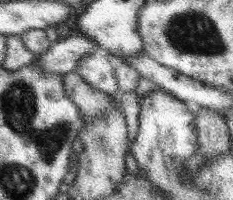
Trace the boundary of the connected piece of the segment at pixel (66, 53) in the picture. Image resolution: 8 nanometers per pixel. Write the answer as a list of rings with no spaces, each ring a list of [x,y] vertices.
[[[79,32],[77,36],[72,35],[52,43],[34,62],[42,66],[42,71],[46,73],[76,73],[80,57],[92,51],[99,52],[99,46],[89,36]]]

